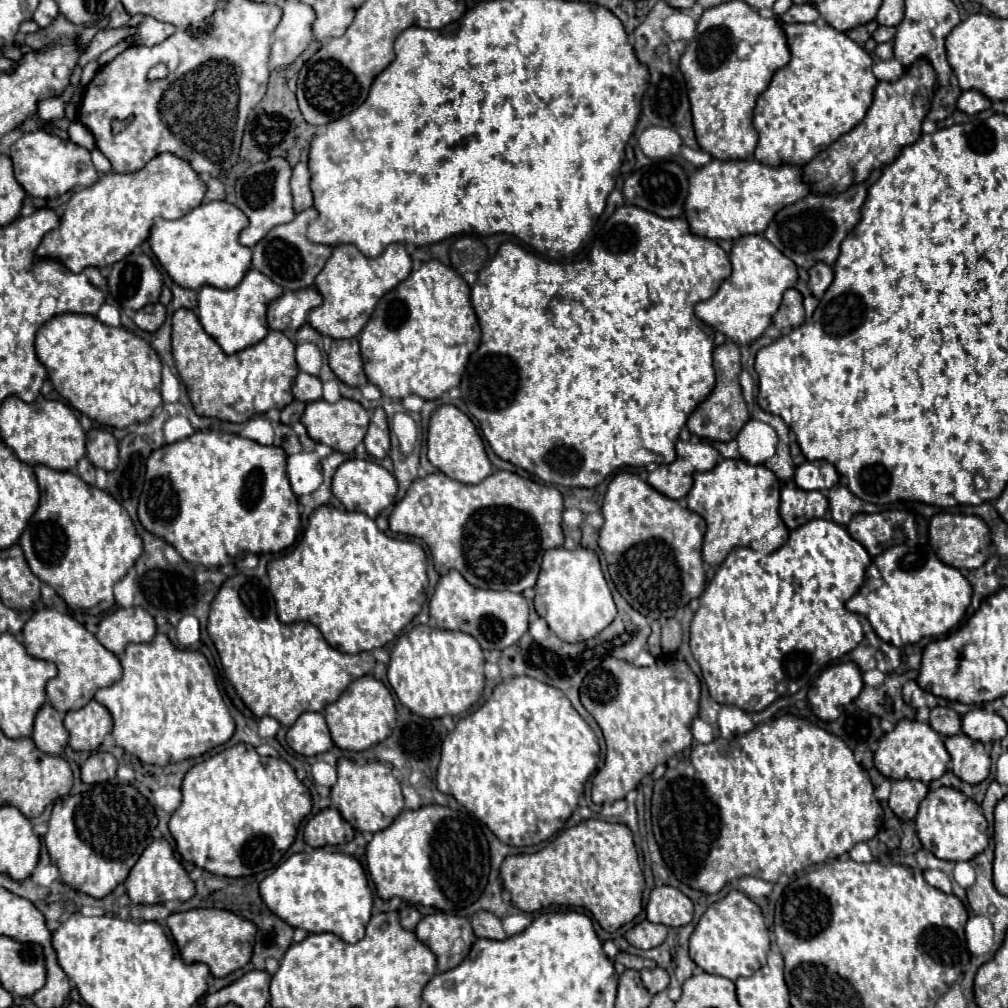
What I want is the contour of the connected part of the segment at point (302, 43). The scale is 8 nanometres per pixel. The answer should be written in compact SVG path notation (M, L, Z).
M283 1L283 17L273 33L271 63L281 69L291 65L313 39L313 7L301 1Z

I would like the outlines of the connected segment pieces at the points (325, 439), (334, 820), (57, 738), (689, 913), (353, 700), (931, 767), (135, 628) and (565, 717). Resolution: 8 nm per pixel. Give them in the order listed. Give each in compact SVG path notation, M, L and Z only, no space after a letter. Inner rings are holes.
M341 397L337 403L327 403L325 399L319 399L319 401L311 401L305 407L305 413L301 415L301 423L307 427L307 433L313 441L325 443L325 445L333 447L335 451L351 453L363 441L363 437L367 433L369 413L361 407L361 403L345 399L345 397Z
M333 807L319 811L305 825L305 843L309 847L343 845L343 843L351 841L353 835L355 835L353 827Z
M51 703L41 705L41 709L35 715L31 739L37 743L37 749L49 755L57 755L67 745L67 729L63 725L63 713L57 711Z
M671 885L655 887L647 903L647 919L667 927L687 925L693 919L693 901Z
M369 675L353 681L351 687L343 691L335 703L329 703L325 707L323 715L327 719L327 727L331 731L333 743L339 749L349 749L349 751L365 751L371 745L381 743L393 731L395 719L397 719L391 691L381 681Z
M901 719L891 733L885 733L879 739L875 751L875 767L889 779L917 779L923 783L931 783L947 771L949 753L945 749L943 737L935 729L931 729L929 723Z
M117 607L99 623L97 639L109 651L121 655L127 643L145 643L155 633L155 621L143 607Z
M511 677L499 683L491 697L469 717L463 717L445 737L437 767L437 787L453 795L469 813L485 823L499 841L515 847L549 839L575 811L585 781L599 763L599 743L593 729L555 687L533 677Z

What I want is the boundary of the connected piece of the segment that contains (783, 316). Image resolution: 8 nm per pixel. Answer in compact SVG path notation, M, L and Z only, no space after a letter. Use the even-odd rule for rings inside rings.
M789 289L783 295L783 303L779 307L779 311L773 315L773 325L779 331L787 331L787 329L795 329L803 323L805 319L805 311L803 311L803 295L797 289Z

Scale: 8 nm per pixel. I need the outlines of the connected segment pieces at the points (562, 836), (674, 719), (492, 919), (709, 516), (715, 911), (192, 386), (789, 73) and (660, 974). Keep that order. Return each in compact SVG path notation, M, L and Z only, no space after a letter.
M585 819L565 829L537 853L505 857L501 865L503 887L511 891L511 901L527 913L547 905L585 907L597 923L613 933L641 913L641 893L645 887L631 829L623 823Z
M607 657L597 669L585 675L581 703L599 723L607 743L605 765L591 781L591 799L599 805L613 803L635 789L643 775L653 773L655 765L691 747L693 735L689 725L699 707L699 679L683 659L665 659L653 667L635 667L633 663Z
M477 911L469 917L473 931L477 937L483 939L505 939L505 931L501 925L501 919L489 911Z
M723 459L715 469L695 473L693 487L687 495L687 507L707 521L703 559L709 565L721 565L733 547L773 553L789 537L779 517L779 481L765 465L751 465L743 459Z
M731 891L721 901L709 905L701 915L689 939L689 955L703 971L735 981L737 977L751 975L765 963L769 943L769 931L759 905L745 893Z
M177 309L173 313L173 359L175 359L179 377L189 391L189 399L197 415L201 417L217 417L223 421L243 423L255 415L267 413L271 407L281 409L293 401L291 383L295 375L299 373L299 369L295 363L295 343L283 331L269 331L269 335L261 343L247 347L243 351L237 351L233 355L227 355L221 351L215 339L203 331L193 309Z
M793 23L783 25L783 29L791 49L791 61L773 75L767 91L757 99L753 125L759 133L759 141L753 155L759 163L765 165L805 165L833 141L837 141L843 133L851 131L857 123L863 121L873 101L873 89L877 85L877 79L871 71L873 61L869 53L829 23Z
M655 967L655 969L643 969L641 971L641 981L647 987L647 991L651 995L665 991L669 987L669 975L663 967Z

